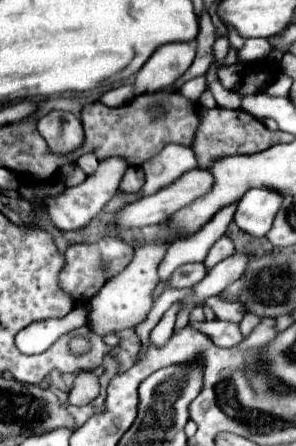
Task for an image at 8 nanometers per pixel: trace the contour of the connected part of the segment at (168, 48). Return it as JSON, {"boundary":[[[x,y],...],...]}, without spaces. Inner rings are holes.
{"boundary":[[[191,43],[163,45],[137,73],[135,93],[141,95],[173,87],[175,81],[189,69],[193,59],[195,59],[195,49],[191,47]]]}

